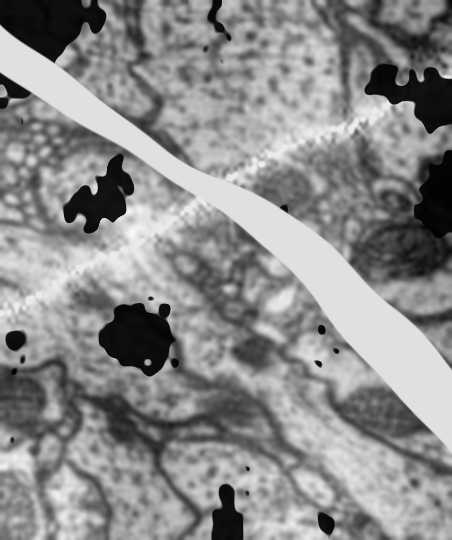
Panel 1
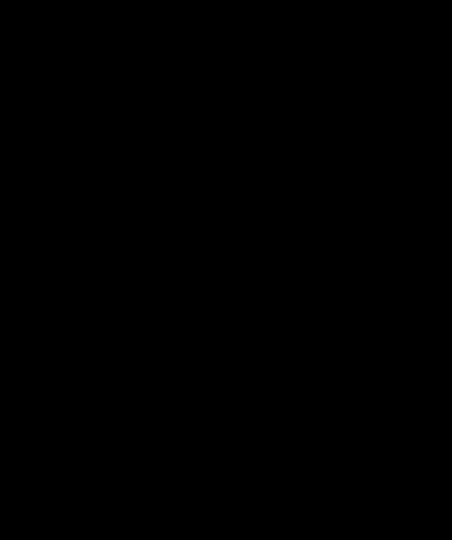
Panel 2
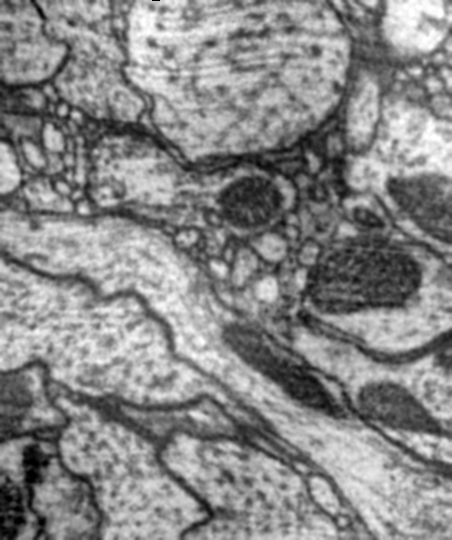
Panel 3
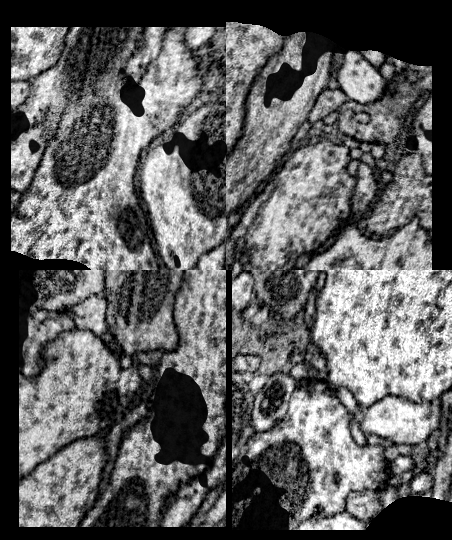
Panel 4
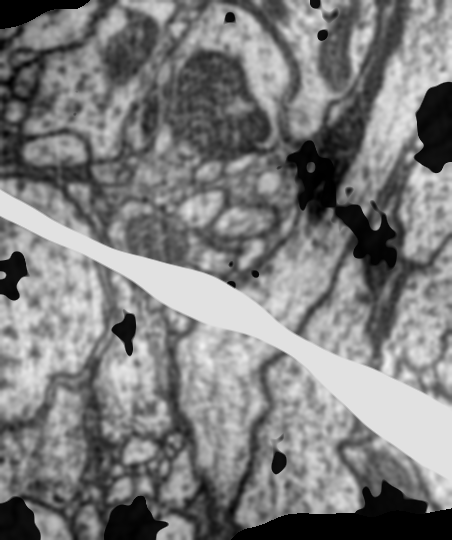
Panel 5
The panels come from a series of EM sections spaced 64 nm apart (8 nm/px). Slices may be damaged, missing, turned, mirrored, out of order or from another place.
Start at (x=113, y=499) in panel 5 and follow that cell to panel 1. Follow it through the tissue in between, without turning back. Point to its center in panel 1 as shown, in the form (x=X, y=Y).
(x=15, y=152)

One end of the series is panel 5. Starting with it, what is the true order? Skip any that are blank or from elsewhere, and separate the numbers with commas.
5, 3, 1, 4

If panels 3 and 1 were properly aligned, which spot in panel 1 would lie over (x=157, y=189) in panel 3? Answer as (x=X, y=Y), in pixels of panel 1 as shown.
(x=137, y=220)

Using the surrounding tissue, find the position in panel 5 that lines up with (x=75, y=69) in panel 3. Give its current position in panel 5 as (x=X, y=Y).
(x=41, y=480)

